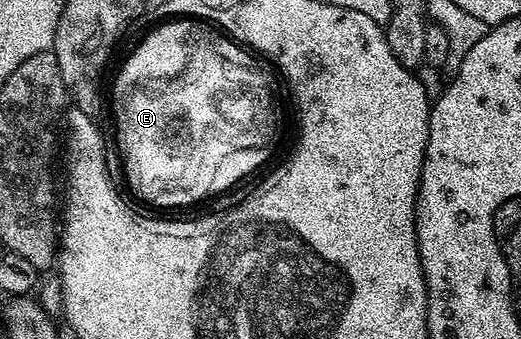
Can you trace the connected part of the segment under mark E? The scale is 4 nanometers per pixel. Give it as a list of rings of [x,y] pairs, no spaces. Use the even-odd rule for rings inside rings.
[[[167,21],[164,23],[164,25],[159,25],[156,27],[156,29],[149,30],[148,33],[140,39],[139,46],[137,46],[136,49],[124,59],[123,66],[120,67],[119,74],[117,74],[115,77],[115,86],[113,86],[111,89],[111,109],[113,112],[115,112],[115,137],[117,140],[119,140],[119,153],[121,156],[123,156],[123,173],[125,176],[127,176],[128,187],[131,188],[141,200],[148,201],[149,204],[156,205],[156,207],[159,209],[179,209],[182,207],[182,205],[195,205],[202,199],[202,197],[207,197],[210,195],[210,193],[225,192],[230,185],[235,185],[242,179],[242,177],[249,176],[250,173],[253,172],[254,169],[266,159],[266,145],[269,144],[275,137],[275,125],[273,122],[271,122],[271,85],[269,82],[267,82],[267,77],[265,74],[263,74],[262,67],[259,66],[254,59],[256,60],[256,58],[252,56],[252,54],[248,52],[248,50],[244,48],[242,44],[236,43],[236,45],[234,45],[234,43],[231,42],[225,34],[218,33],[217,30],[210,29],[209,26],[202,25],[202,23],[199,21]]]

